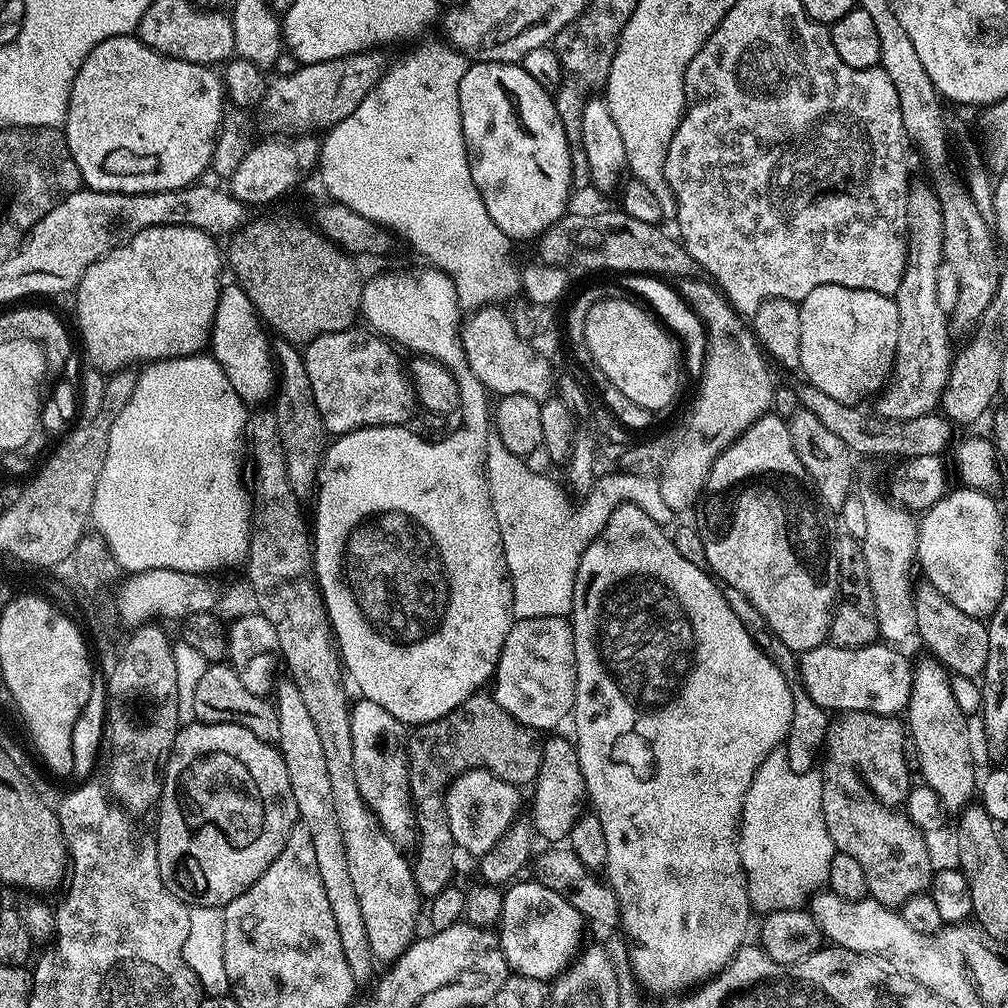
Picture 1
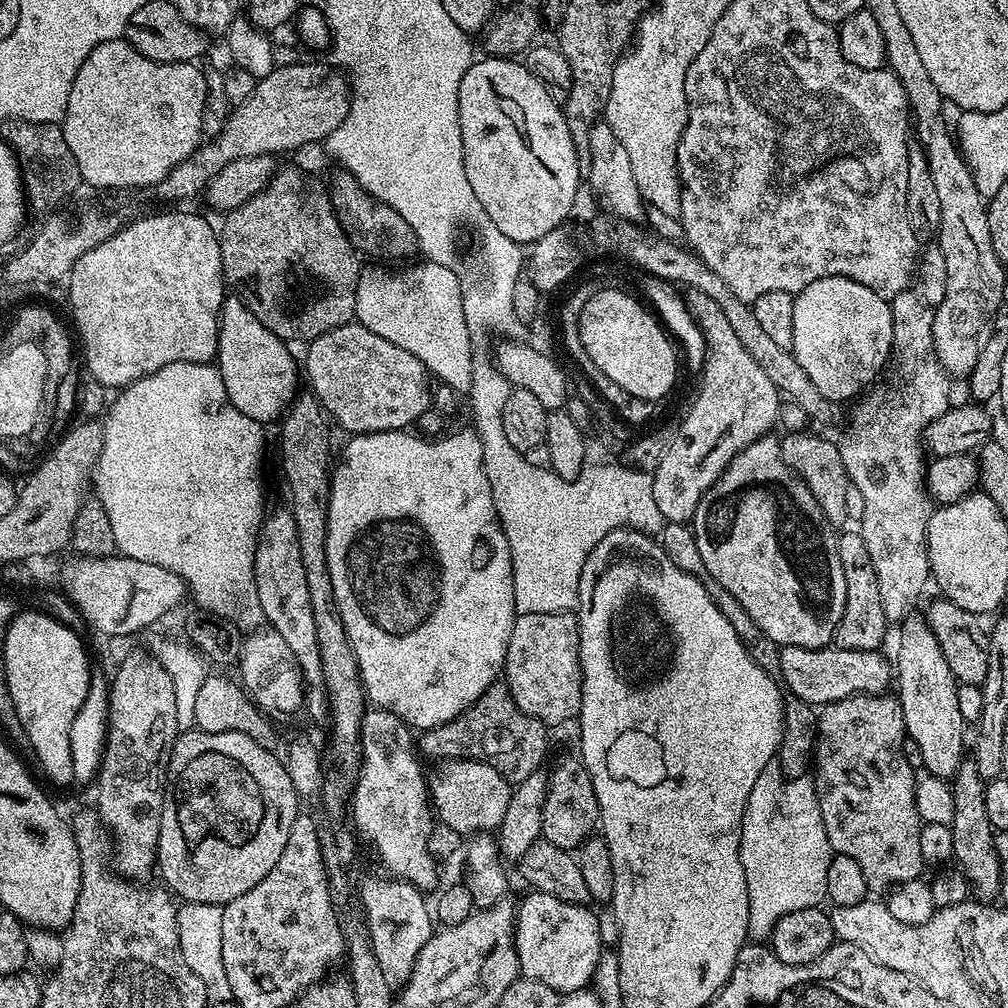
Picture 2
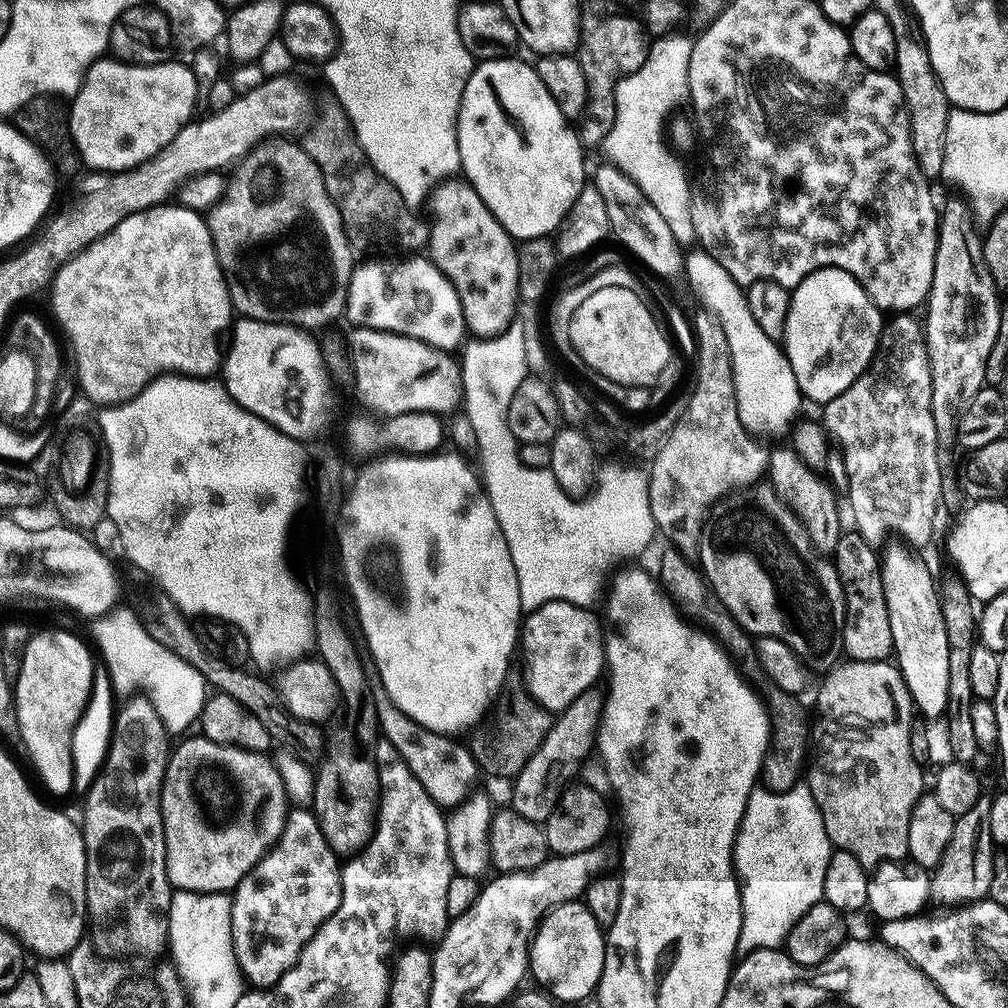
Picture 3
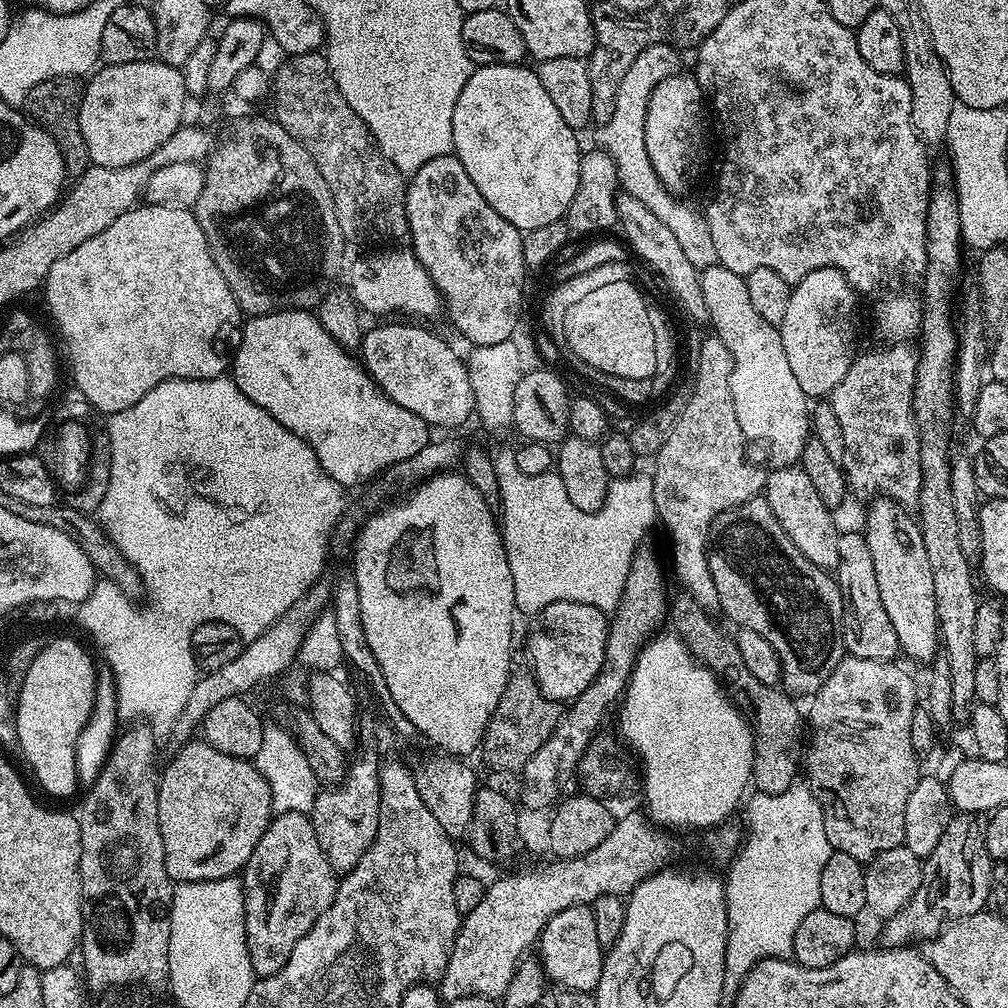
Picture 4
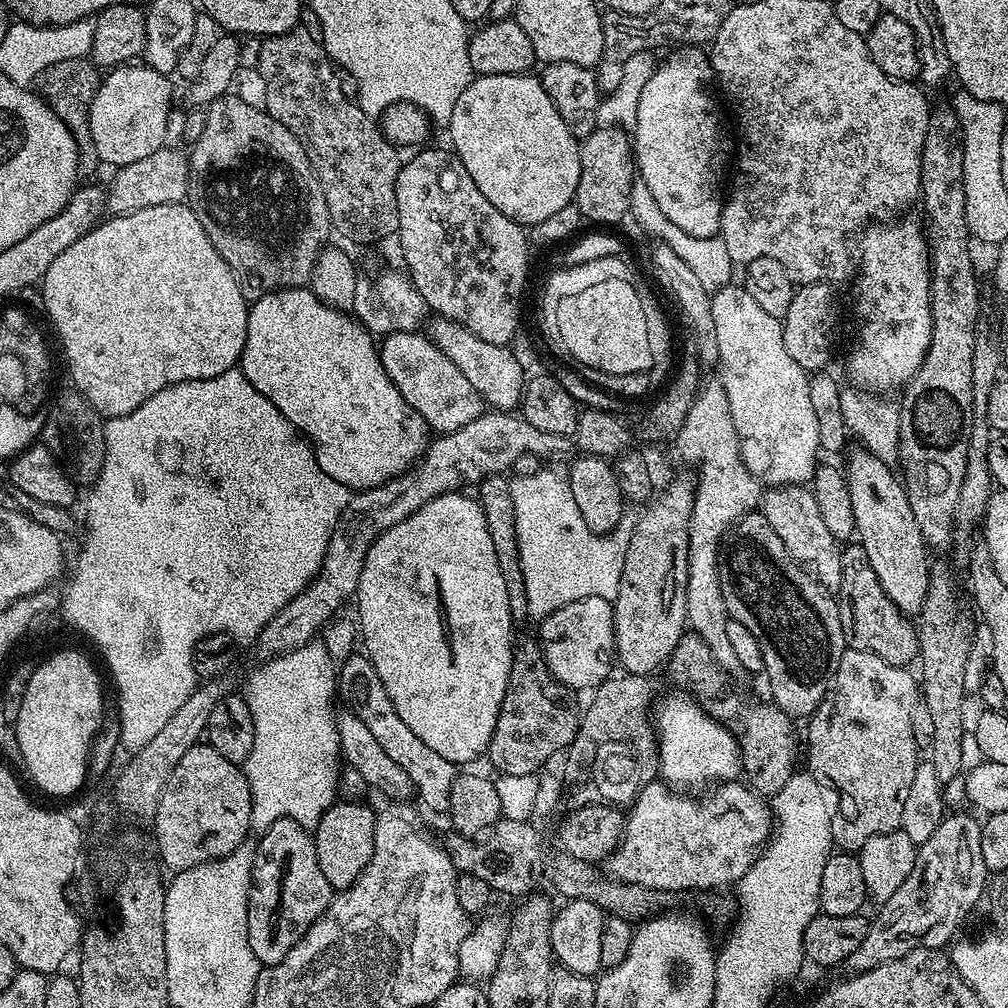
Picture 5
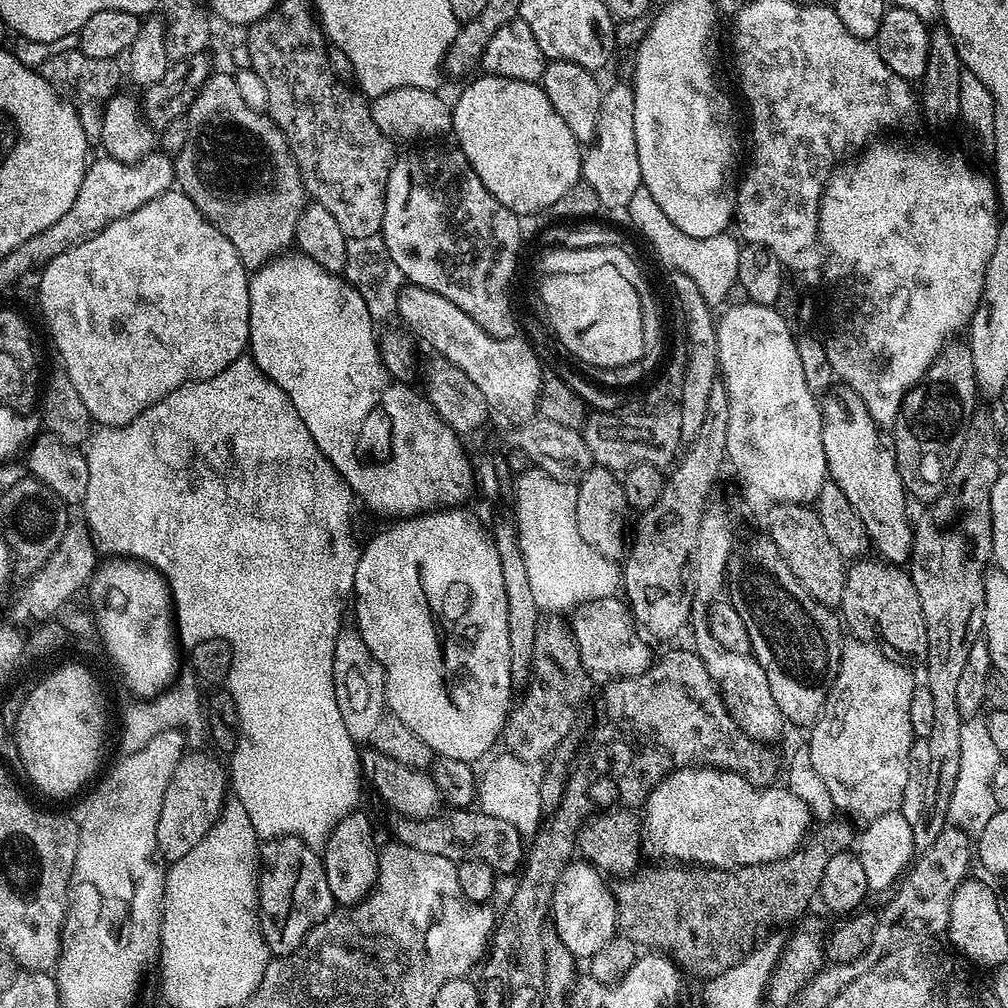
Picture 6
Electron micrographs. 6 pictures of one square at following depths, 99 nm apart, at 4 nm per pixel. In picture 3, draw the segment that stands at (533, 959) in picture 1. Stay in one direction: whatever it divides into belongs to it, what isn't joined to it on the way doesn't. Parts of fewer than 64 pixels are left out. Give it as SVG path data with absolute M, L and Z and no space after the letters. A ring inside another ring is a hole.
M569 902L551 908L540 921L528 950L528 970L531 979L536 979L541 989L553 1000L572 1004L575 1000L587 1001L597 991L604 969L605 929L590 914L590 910L582 902Z

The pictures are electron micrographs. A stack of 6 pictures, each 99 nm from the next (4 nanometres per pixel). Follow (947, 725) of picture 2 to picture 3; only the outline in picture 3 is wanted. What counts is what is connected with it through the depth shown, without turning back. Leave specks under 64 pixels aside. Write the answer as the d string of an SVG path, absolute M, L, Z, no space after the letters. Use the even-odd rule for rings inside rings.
M899 546L883 559L884 593L886 610L890 614L890 634L894 663L906 682L908 692L917 713L924 716L943 717L948 711L948 691L950 690L950 646L946 638L946 622L940 613L938 584L932 581L932 572L914 556L910 556L905 547Z

